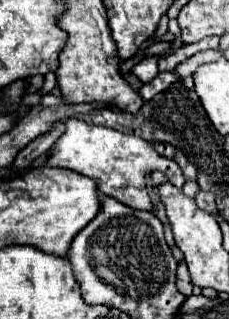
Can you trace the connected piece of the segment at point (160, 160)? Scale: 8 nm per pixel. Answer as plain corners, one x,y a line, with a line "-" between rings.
68,118
64,122
64,126
66,126
66,132
54,142
46,164
68,168
68,170
74,170
74,172
82,172
84,176
96,178
98,190
102,194
112,196
126,206
132,206
132,208
138,208
138,210
150,210
152,208
150,196
144,188
146,186
146,182
144,182
146,172
162,170
166,174
166,178
178,188
182,188
184,182
186,182
182,172
180,172
180,166
174,160
156,154
154,146
148,144
146,140
140,140
138,136
118,132
114,128
108,128
108,126
86,124
84,120
78,120
78,118

